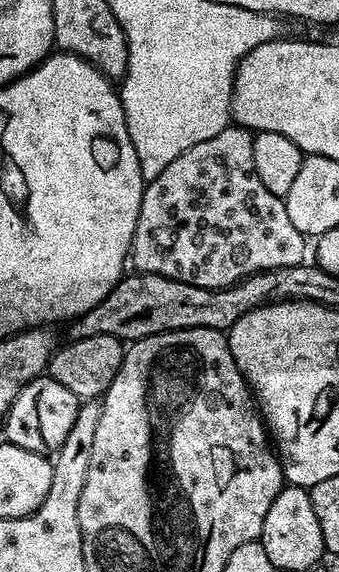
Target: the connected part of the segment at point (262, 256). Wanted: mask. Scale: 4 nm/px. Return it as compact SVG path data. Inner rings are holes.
M229 124L214 139L182 151L162 175L145 184L130 250L130 265L135 272L178 279L194 287L225 289L262 271L305 264L305 237L290 223L284 199L270 195L262 179L258 179L258 171L254 171L252 138L249 130Z

